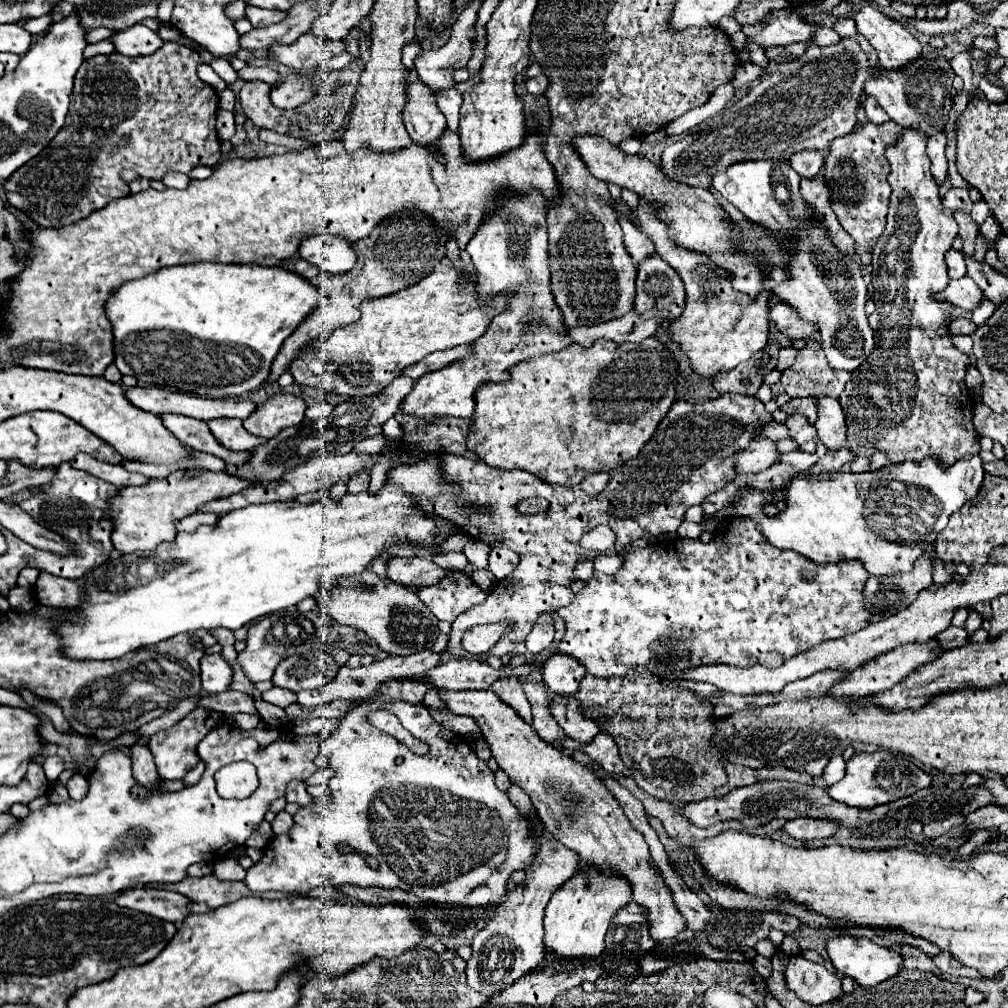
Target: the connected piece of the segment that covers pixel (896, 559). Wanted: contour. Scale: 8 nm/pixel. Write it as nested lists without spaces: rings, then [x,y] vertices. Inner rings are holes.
[[[978,454],[966,456],[952,464],[950,468],[940,468],[936,460],[928,458],[920,464],[904,462],[894,466],[884,466],[878,472],[832,472],[832,474],[796,474],[794,480],[782,486],[782,492],[788,500],[788,508],[776,518],[764,516],[764,504],[772,504],[776,492],[762,492],[756,488],[742,488],[740,496],[734,502],[738,516],[748,516],[756,520],[768,538],[770,544],[782,550],[798,552],[816,564],[840,562],[840,560],[860,560],[868,574],[872,576],[892,576],[910,572],[914,562],[924,556],[936,542],[936,534],[948,524],[952,512],[960,510],[966,500],[974,498],[982,484],[982,460]]]

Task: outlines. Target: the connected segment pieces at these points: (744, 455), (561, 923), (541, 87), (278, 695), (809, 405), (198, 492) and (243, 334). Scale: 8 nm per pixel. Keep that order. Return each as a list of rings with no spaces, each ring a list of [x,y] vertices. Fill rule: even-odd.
[[[752,440],[746,450],[740,450],[734,460],[738,474],[756,474],[772,466],[778,458],[776,444],[770,440]]]
[[[588,866],[586,872],[574,874],[568,882],[564,882],[554,894],[552,900],[546,906],[544,916],[544,948],[546,952],[556,954],[562,960],[584,960],[584,958],[596,958],[604,950],[604,936],[610,928],[612,916],[620,906],[630,902],[632,892],[628,892],[628,880],[620,880],[620,876],[604,876],[596,868]]]
[[[540,74],[536,78],[528,78],[528,92],[534,96],[542,96],[548,90],[548,86],[550,86],[550,80],[544,74]]]
[[[274,686],[274,688],[272,688],[272,690],[268,690],[268,692],[262,692],[262,698],[264,698],[266,702],[274,704],[274,706],[280,706],[280,708],[290,706],[290,704],[294,704],[294,702],[296,702],[296,694],[294,694],[292,690],[278,688],[278,686]]]
[[[792,398],[780,410],[786,412],[788,416],[790,414],[802,414],[810,424],[814,424],[814,420],[816,420],[816,404],[814,404],[814,398]]]
[[[176,470],[168,478],[152,478],[144,486],[120,488],[120,494],[112,498],[112,520],[114,548],[122,554],[136,550],[156,550],[162,542],[172,542],[176,538],[174,522],[188,514],[194,514],[196,508],[208,500],[224,498],[246,488],[246,480],[230,476],[226,472],[208,472],[208,470]]]
[[[196,262],[196,264],[184,264],[184,266],[168,266],[160,268],[156,272],[150,272],[138,280],[130,280],[118,288],[118,292],[108,300],[106,312],[114,326],[114,350],[116,360],[114,364],[122,374],[138,378],[138,384],[142,386],[162,386],[172,388],[180,392],[190,392],[202,398],[214,398],[214,400],[226,400],[236,398],[244,392],[256,390],[270,374],[272,360],[276,358],[282,342],[298,328],[302,320],[306,320],[316,308],[324,304],[324,294],[314,288],[306,278],[292,270],[284,270],[280,266],[260,266],[260,264],[220,264],[220,262]]]

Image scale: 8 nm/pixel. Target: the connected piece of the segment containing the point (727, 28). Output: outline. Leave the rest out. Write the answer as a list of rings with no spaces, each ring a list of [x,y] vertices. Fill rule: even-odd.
[[[733,16],[722,17],[718,22],[718,27],[726,34],[731,35],[737,31],[740,31],[740,24],[735,20]]]

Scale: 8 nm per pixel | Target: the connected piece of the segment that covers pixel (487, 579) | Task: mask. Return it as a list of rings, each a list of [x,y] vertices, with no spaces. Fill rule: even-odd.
[[[488,570],[476,572],[476,574],[474,574],[474,580],[478,582],[478,586],[480,586],[484,592],[488,592],[488,590],[492,588],[492,584],[496,582],[496,578],[492,578],[492,572],[488,572]]]

